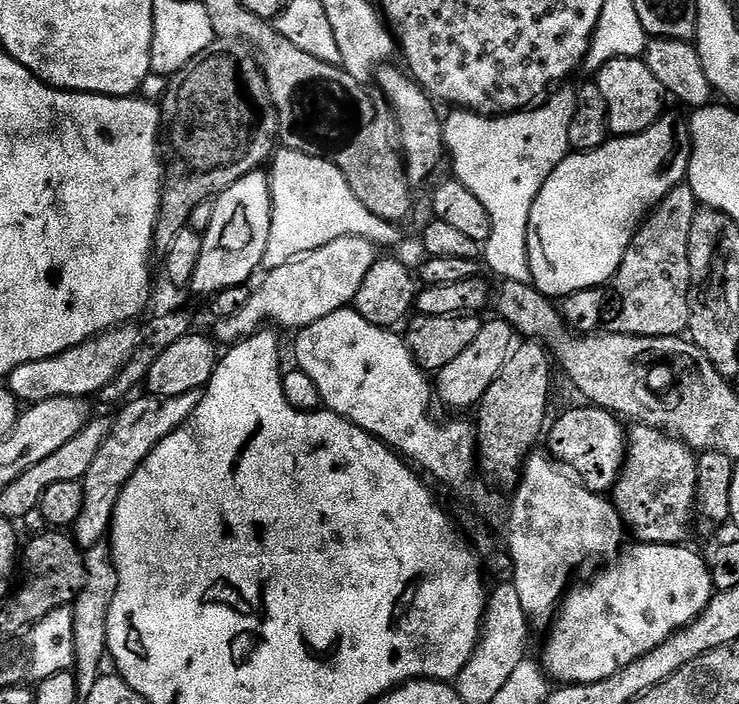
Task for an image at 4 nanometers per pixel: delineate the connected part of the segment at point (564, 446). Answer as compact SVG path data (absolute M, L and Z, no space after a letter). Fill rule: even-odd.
M595 406L583 407L568 408L557 420L555 417L551 421L546 432L546 448L554 459L571 468L590 491L608 494L624 471L626 428L621 417L614 412Z

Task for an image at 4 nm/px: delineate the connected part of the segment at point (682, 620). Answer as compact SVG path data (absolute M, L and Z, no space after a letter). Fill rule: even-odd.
M637 543L635 547L625 547L619 555L603 565L605 568L589 584L580 584L577 588L575 585L565 595L551 621L552 629L544 644L542 667L553 681L560 680L556 682L564 686L602 682L602 678L618 674L618 670L630 666L630 662L666 642L673 632L697 620L704 607L711 602L714 595L712 575L707 559L701 553L699 556L691 552L684 544Z

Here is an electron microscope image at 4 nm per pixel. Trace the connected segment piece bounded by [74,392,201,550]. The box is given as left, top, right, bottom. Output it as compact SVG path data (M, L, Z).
M200 392L178 394L178 398L143 395L129 399L119 409L121 412L117 414L116 420L111 421L112 429L106 442L102 442L102 450L98 450L98 458L90 462L90 470L86 470L84 475L82 514L78 514L78 522L74 526L74 539L81 550L105 543L112 527L112 515L118 506L118 498L126 482L134 478L134 470L138 470L138 466L146 462L150 450L154 450L154 446L158 446L162 438L174 434L178 426L188 421L190 414L194 414L201 397Z

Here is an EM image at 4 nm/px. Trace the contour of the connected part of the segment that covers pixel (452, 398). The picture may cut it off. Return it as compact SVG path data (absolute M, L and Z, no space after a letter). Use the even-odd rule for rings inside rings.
M499 318L485 319L478 330L478 338L449 362L442 371L435 373L434 392L448 408L472 408L479 405L480 399L490 390L494 378L502 374L502 366L506 366L506 358L514 347L514 333L509 324Z

